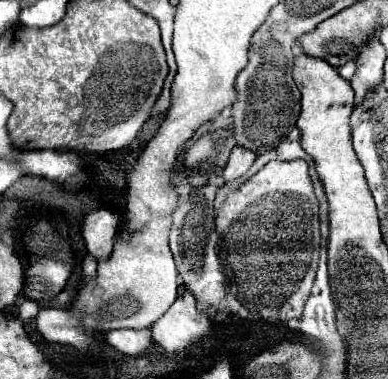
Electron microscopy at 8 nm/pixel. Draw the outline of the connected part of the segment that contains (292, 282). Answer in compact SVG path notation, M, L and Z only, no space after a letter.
M292 159L292 161L270 161L266 167L262 167L254 177L250 177L248 181L244 181L240 185L240 189L232 191L224 209L218 213L218 219L216 219L216 231L220 235L220 249L222 249L222 255L220 255L220 261L224 263L224 273L226 273L226 279L228 279L228 287L232 289L232 293L252 311L252 313L258 313L260 317L264 319L282 319L282 321L288 321L288 319L300 319L302 317L302 309L310 297L310 289L314 285L314 279L316 279L316 269L318 269L318 249L320 249L320 223L318 223L318 217L320 217L320 205L318 205L318 199L316 199L316 193L314 193L314 185L312 185L312 179L310 179L310 173L308 173L308 163L304 159Z

